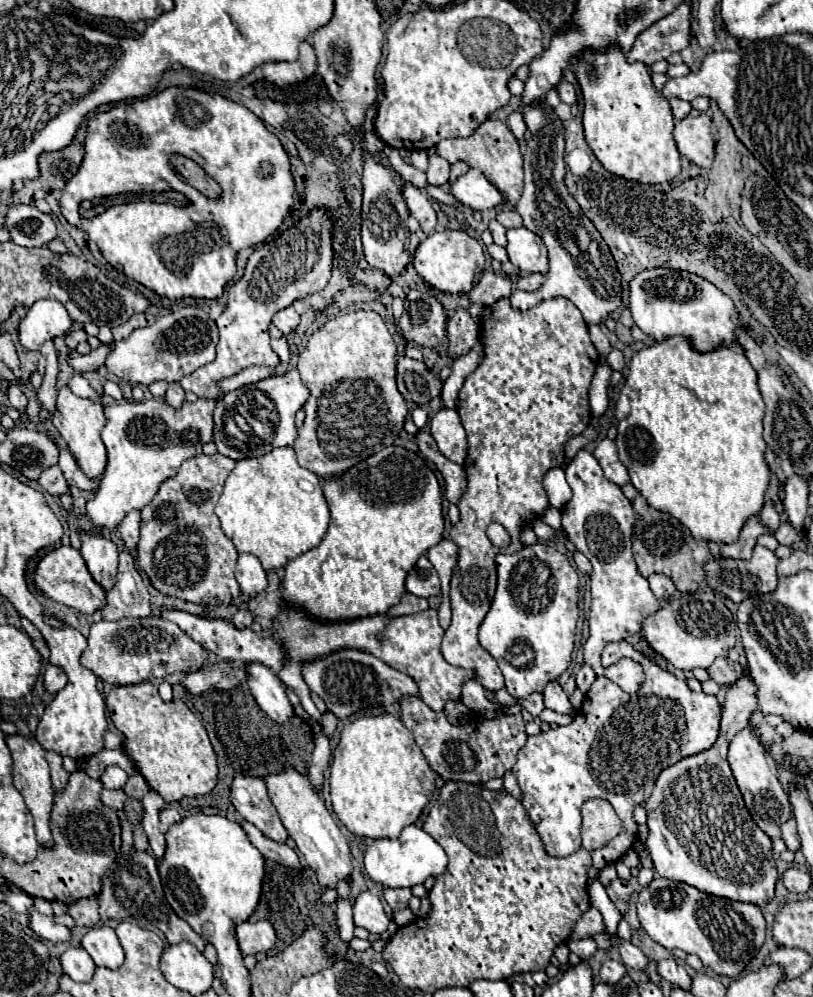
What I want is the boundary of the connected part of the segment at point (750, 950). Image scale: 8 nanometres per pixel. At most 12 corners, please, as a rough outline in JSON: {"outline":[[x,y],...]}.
{"outline":[[666,878],[638,894],[638,920],[666,950],[730,978],[756,956],[756,904]]}

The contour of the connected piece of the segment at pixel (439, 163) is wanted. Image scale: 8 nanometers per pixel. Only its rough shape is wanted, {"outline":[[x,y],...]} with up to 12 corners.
{"outline":[[438,154],[430,156],[428,184],[448,182],[450,164]]}

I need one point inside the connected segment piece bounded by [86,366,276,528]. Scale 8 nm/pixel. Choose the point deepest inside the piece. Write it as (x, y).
(147, 441)

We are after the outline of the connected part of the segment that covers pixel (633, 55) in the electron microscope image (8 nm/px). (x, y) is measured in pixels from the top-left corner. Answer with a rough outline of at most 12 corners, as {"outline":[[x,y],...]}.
{"outline":[[682,2],[644,30],[628,62],[654,62],[690,44],[692,14]]}

